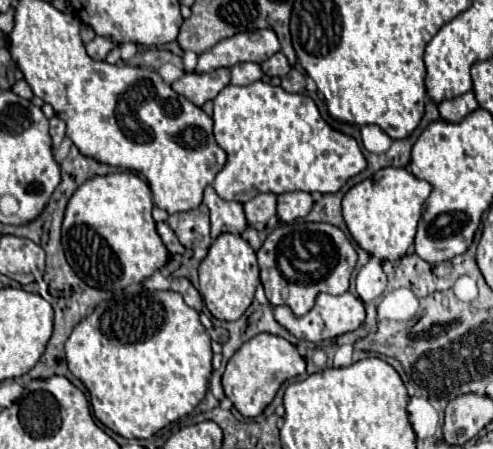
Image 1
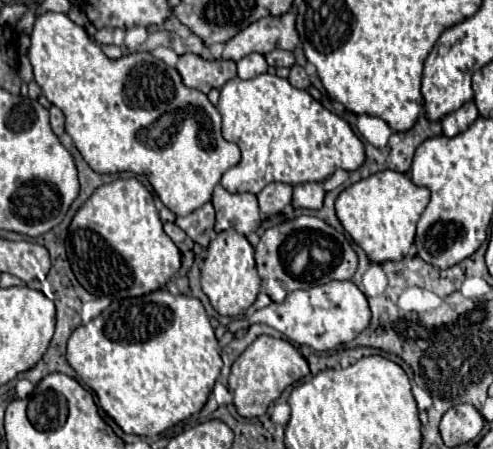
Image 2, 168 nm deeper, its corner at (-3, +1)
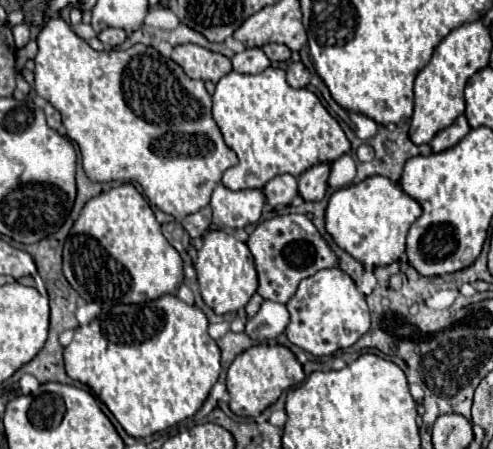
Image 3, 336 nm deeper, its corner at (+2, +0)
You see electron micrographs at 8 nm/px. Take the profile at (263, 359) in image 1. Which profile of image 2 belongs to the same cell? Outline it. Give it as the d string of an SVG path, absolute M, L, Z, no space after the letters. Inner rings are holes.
M257 337L233 363L229 375L229 389L235 397L235 407L241 417L259 417L267 411L269 403L273 403L289 385L309 375L309 365L303 355L285 339L275 337Z

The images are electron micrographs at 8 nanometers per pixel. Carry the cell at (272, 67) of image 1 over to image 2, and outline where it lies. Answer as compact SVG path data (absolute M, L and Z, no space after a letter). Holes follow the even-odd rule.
M275 49L275 51L267 53L265 59L271 67L291 67L295 63L293 51L283 51L283 49Z

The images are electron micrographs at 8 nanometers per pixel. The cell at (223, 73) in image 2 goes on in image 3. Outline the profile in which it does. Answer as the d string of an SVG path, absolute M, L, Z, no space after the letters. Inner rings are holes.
M196 44L176 46L172 60L182 66L182 70L194 80L212 80L214 84L232 70L232 64L226 56L200 48Z

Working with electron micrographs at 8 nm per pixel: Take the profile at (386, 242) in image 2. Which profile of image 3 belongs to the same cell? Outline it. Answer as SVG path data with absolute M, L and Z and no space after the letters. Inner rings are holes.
M370 176L360 184L340 188L330 196L326 208L326 230L340 248L366 268L388 266L404 254L408 228L420 218L420 214L422 206L410 198L400 184L390 182L390 178Z

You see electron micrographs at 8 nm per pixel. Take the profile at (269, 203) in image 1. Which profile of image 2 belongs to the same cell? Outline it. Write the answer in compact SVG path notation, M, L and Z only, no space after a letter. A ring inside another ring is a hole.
M271 183L257 195L261 213L269 219L273 219L277 213L283 213L283 209L291 203L291 197L293 187L289 183Z

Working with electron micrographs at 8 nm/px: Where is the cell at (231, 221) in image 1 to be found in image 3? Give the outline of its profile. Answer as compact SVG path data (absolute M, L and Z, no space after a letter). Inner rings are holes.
M218 184L212 192L210 206L214 210L212 222L226 232L256 224L262 216L264 194L262 190L232 192L224 184Z

